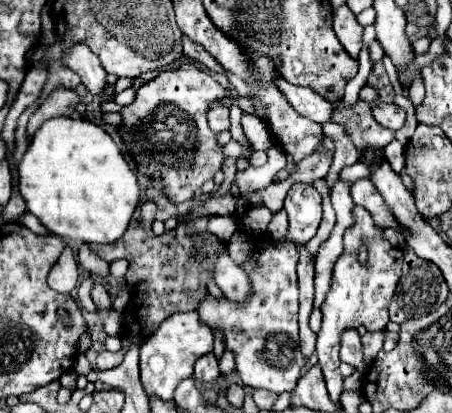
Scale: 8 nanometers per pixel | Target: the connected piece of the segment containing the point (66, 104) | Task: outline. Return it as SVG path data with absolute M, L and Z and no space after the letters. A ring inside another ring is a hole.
M57 89L55 93L51 93L51 97L29 119L29 125L27 125L27 141L33 139L33 135L39 129L39 125L43 125L47 119L53 119L53 117L69 117L75 111L75 105L77 103L79 103L79 95L75 91L71 91L71 89Z

